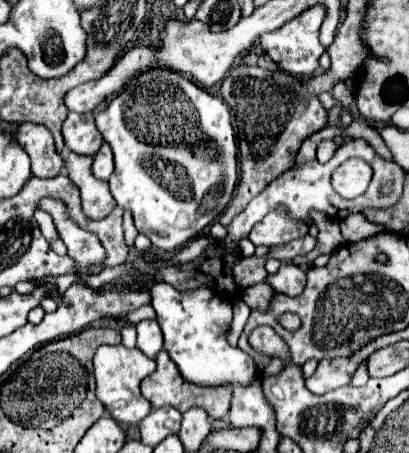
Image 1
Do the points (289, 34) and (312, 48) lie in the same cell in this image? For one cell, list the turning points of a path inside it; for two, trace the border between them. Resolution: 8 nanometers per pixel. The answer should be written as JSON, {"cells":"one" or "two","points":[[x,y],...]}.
{"cells":"one","points":[[294,33]]}

